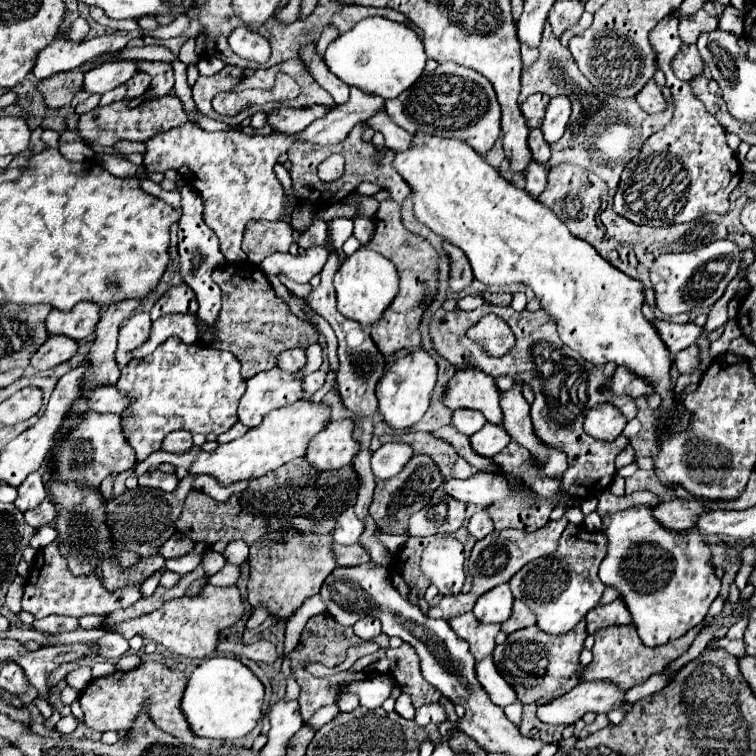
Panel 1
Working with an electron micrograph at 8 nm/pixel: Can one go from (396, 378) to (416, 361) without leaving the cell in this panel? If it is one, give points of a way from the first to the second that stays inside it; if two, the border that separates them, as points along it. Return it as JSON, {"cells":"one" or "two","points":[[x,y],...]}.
{"cells":"one","points":[[408,374]]}

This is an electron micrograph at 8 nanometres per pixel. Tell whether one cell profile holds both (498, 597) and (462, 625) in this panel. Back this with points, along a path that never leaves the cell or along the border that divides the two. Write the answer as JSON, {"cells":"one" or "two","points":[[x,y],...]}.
{"cells":"two","points":[[472,611],[473,614],[476,616],[476,619],[479,620],[479,622],[484,622],[485,624],[501,625]]}

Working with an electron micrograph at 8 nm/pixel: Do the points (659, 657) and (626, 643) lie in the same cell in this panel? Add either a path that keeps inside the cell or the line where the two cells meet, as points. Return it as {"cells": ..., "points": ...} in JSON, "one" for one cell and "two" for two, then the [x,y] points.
{"cells":"one","points":[[641,658]]}

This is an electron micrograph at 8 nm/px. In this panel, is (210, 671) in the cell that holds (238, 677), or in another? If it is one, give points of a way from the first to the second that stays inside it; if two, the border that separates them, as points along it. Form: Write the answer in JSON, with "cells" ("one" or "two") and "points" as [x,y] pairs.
{"cells":"one","points":[[224,673]]}

